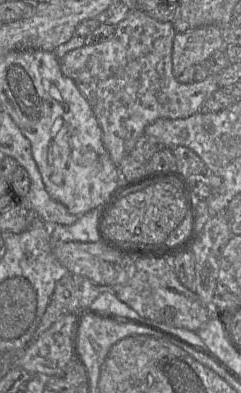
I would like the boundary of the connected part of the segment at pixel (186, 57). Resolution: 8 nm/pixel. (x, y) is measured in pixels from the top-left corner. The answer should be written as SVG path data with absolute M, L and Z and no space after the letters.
M217 25L176 33L172 50L174 77L183 84L194 82L196 65L208 60L215 51L224 47L222 30Z

